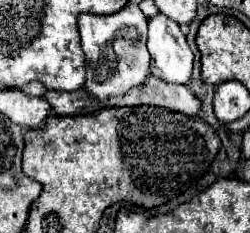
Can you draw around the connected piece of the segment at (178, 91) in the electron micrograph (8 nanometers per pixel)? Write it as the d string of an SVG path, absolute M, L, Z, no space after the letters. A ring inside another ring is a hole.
M150 77L142 87L134 87L134 91L126 93L122 99L108 99L106 105L150 105L196 117L202 101L190 91L190 87L172 85L162 79Z

